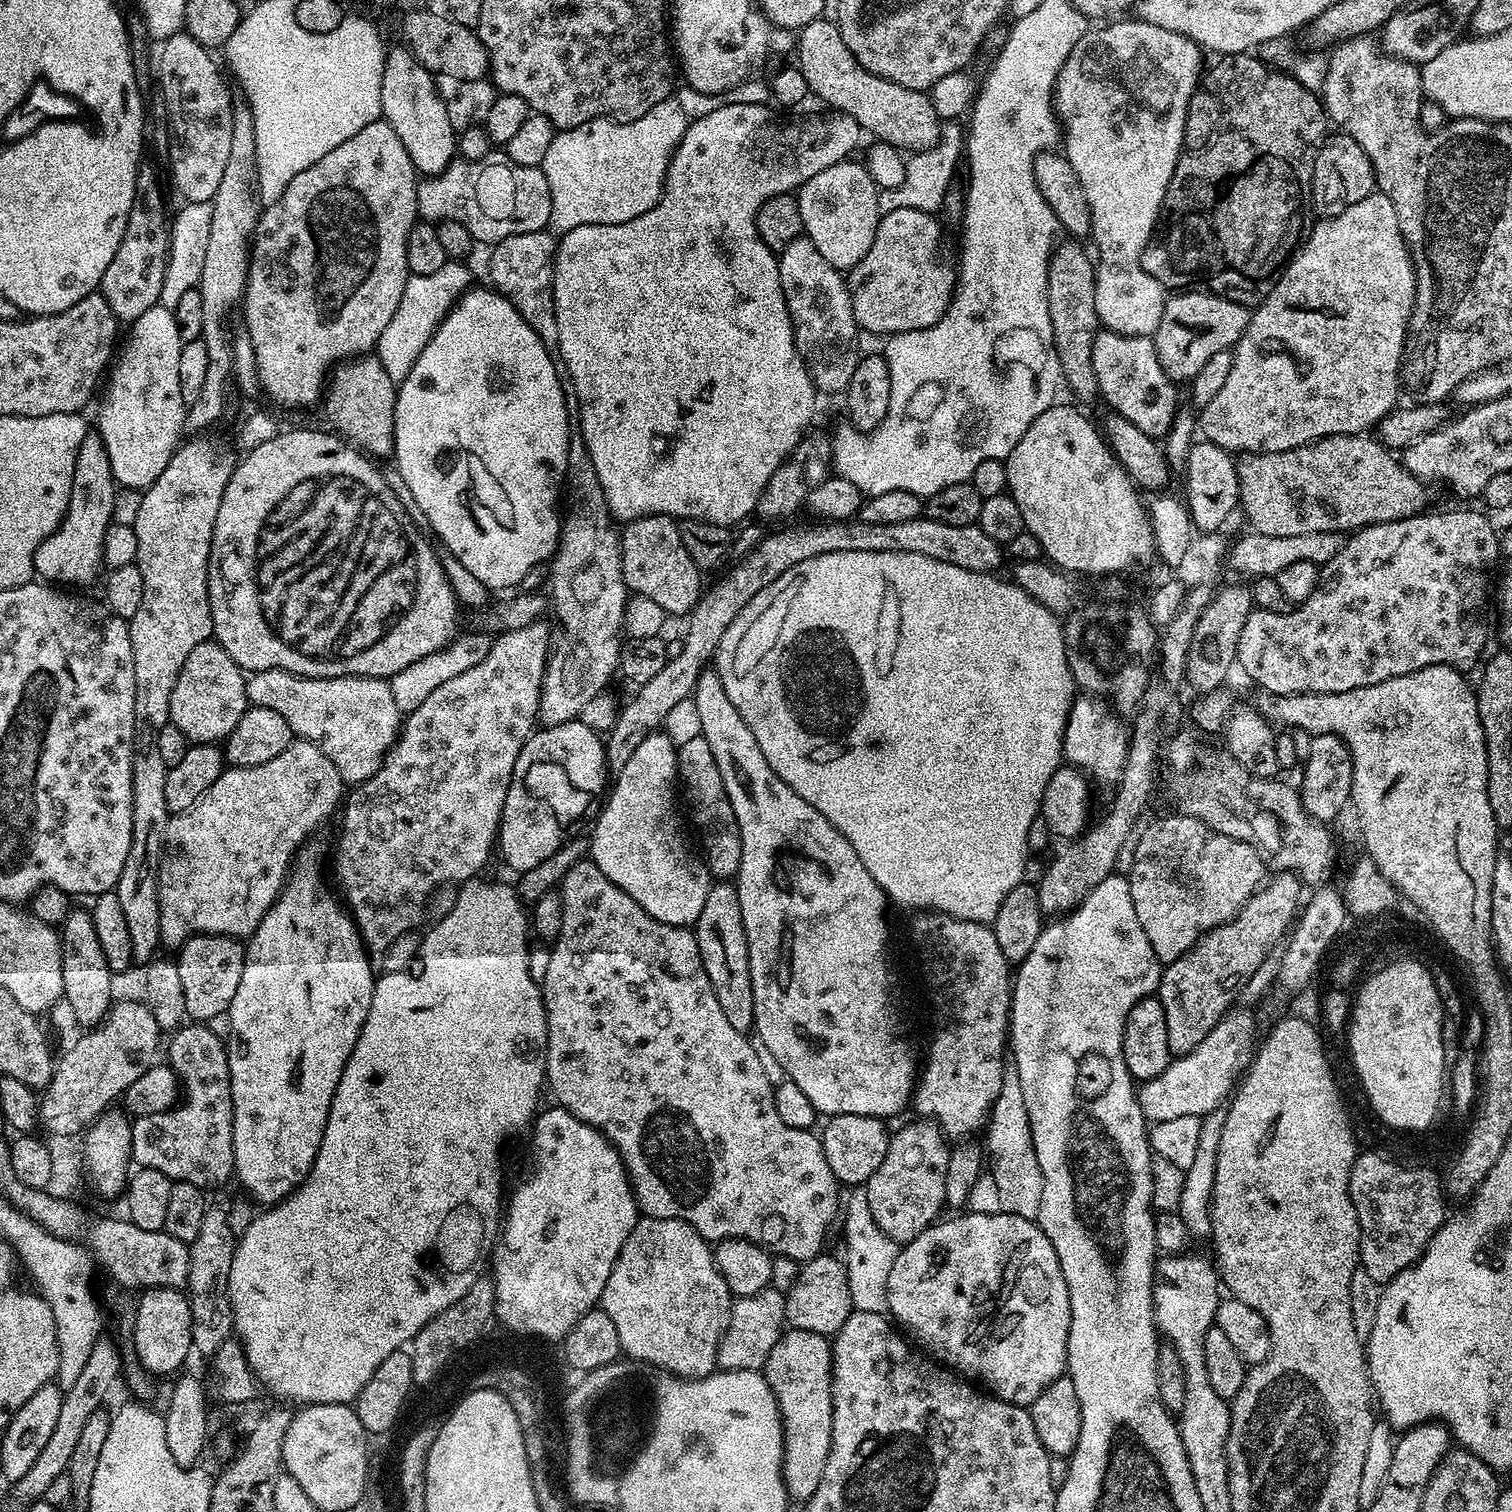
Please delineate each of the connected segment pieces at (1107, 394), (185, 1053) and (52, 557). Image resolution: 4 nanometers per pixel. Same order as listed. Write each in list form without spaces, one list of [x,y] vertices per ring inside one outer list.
[[[1101,330],[1094,338],[1094,374],[1098,378],[1099,395],[1111,411],[1128,418],[1138,430],[1163,438],[1174,422],[1177,385],[1162,370],[1158,362],[1156,341],[1151,336],[1123,336]]]
[[[188,1022],[171,1033],[167,1063],[176,1072],[182,1085],[182,1099],[168,1112],[137,1116],[132,1120],[132,1160],[140,1168],[153,1168],[174,1182],[190,1182],[211,1190],[234,1176],[234,1126],[232,1125],[232,1095],[230,1066],[225,1041],[214,1034],[204,1022]]]
[[[89,430],[78,446],[78,458],[74,458],[72,493],[62,522],[36,547],[32,559],[35,575],[44,582],[55,582],[60,586],[88,584],[104,564],[104,539],[114,514],[116,479],[110,470],[110,454],[102,442],[99,431]]]

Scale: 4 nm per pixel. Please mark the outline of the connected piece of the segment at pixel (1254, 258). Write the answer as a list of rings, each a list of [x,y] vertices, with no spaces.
[[[1230,52],[1219,57],[1220,60],[1212,69],[1205,71],[1196,85],[1196,92],[1190,98],[1190,106],[1186,114],[1184,127],[1184,149],[1176,163],[1174,174],[1170,178],[1170,186],[1164,195],[1164,206],[1160,209],[1158,227],[1153,232],[1146,250],[1142,254],[1142,270],[1150,274],[1160,284],[1184,284],[1180,286],[1203,286],[1207,291],[1223,294],[1230,300],[1241,302],[1259,302],[1270,294],[1270,290],[1280,281],[1280,273],[1287,265],[1290,257],[1297,251],[1306,232],[1304,219],[1308,216],[1308,207],[1313,207],[1312,175],[1314,174],[1314,158],[1318,158],[1318,150],[1323,146],[1330,132],[1330,121],[1321,97],[1311,92],[1296,80],[1295,75],[1279,72],[1268,64],[1263,64],[1252,52]]]

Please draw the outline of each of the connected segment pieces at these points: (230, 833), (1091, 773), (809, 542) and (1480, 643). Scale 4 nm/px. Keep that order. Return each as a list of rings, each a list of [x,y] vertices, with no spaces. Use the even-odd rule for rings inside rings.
[[[293,739],[290,746],[286,746],[286,750],[282,750],[282,754],[278,754],[278,758],[270,758],[270,762],[262,762],[262,766],[250,766],[249,768],[229,767],[221,772],[218,782],[214,782],[214,786],[210,786],[210,790],[206,790],[206,794],[194,806],[190,806],[190,810],[185,812],[177,812],[171,817],[164,831],[164,850],[160,857],[160,942],[166,949],[179,949],[189,938],[197,934],[205,936],[235,936],[237,938],[251,937],[252,932],[258,926],[258,921],[254,920],[254,906],[246,906],[246,884],[244,884],[244,870],[246,870],[246,840],[297,840],[301,846],[309,843],[312,831],[331,814],[332,811],[339,809],[342,804],[342,793],[345,791],[346,785],[340,779],[338,770],[334,766],[334,762],[330,762],[330,758],[326,758],[326,754],[322,754],[322,750],[318,750],[318,746],[314,746],[309,740]]]
[[[1080,694],[1072,701],[1072,709],[1064,731],[1063,759],[1079,769],[1089,781],[1116,786],[1126,766],[1129,729],[1121,717],[1103,699]]]
[[[919,518],[912,521],[895,522],[890,525],[870,525],[863,524],[860,520],[834,520],[831,522],[812,522],[809,528],[792,528],[789,532],[768,532],[767,535],[757,542],[755,548],[747,553],[740,561],[713,586],[705,591],[696,603],[690,615],[687,617],[688,629],[682,634],[683,646],[681,653],[677,657],[669,659],[665,668],[650,682],[639,685],[635,689],[633,696],[628,701],[623,701],[622,707],[616,716],[614,726],[606,733],[606,743],[604,745],[604,762],[607,771],[617,774],[626,766],[626,762],[633,757],[634,750],[638,749],[642,740],[657,731],[667,721],[670,710],[678,706],[678,702],[689,699],[692,691],[696,688],[696,683],[701,672],[709,665],[709,662],[716,655],[716,647],[722,642],[722,634],[726,634],[728,627],[738,618],[738,614],[770,582],[774,582],[786,570],[790,570],[798,562],[806,562],[806,558],[814,558],[822,554],[834,554],[835,552],[905,552],[906,554],[926,554],[926,558],[934,558],[938,562],[950,562],[954,566],[962,566],[962,570],[974,570],[975,572],[995,573],[996,568],[1000,568],[1006,561],[1005,549],[986,530],[980,528],[979,523],[970,526],[945,526],[943,522],[934,522],[927,518]]]
[[[1433,510],[1425,511],[1423,514],[1407,516],[1401,520],[1387,520],[1381,524],[1370,524],[1366,528],[1361,528],[1349,535],[1347,539],[1341,543],[1340,549],[1334,554],[1334,558],[1330,558],[1322,565],[1320,570],[1320,581],[1314,590],[1314,594],[1310,594],[1310,598],[1306,598],[1306,602],[1295,605],[1292,611],[1282,612],[1273,610],[1273,612],[1253,612],[1246,618],[1246,626],[1242,626],[1242,634],[1238,638],[1238,650],[1236,651],[1236,664],[1241,668],[1258,687],[1264,688],[1265,693],[1273,696],[1301,696],[1307,692],[1317,692],[1318,694],[1334,694],[1335,692],[1345,692],[1346,690],[1358,690],[1362,686],[1374,686],[1378,682],[1386,682],[1390,678],[1398,678],[1402,674],[1410,674],[1414,670],[1422,670],[1426,666],[1434,666],[1435,664],[1448,664],[1452,668],[1461,670],[1467,669],[1467,664],[1471,660],[1479,661],[1485,655],[1484,647],[1488,644],[1488,624],[1484,621],[1484,615],[1488,612],[1488,575],[1492,572],[1492,567],[1496,564],[1496,559],[1501,559],[1502,556],[1502,540],[1492,529],[1492,524],[1480,512],[1432,512]]]

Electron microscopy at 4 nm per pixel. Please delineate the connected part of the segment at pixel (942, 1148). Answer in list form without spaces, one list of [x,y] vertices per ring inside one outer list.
[[[912,1118],[905,1128],[900,1128],[891,1133],[886,1150],[886,1158],[882,1158],[882,1166],[874,1170],[874,1174],[868,1180],[866,1191],[868,1194],[868,1205],[870,1214],[882,1230],[898,1246],[903,1246],[912,1241],[922,1230],[926,1230],[928,1225],[933,1223],[941,1215],[940,1207],[945,1207],[946,1201],[946,1166],[948,1165],[949,1145],[939,1124],[931,1118]]]

